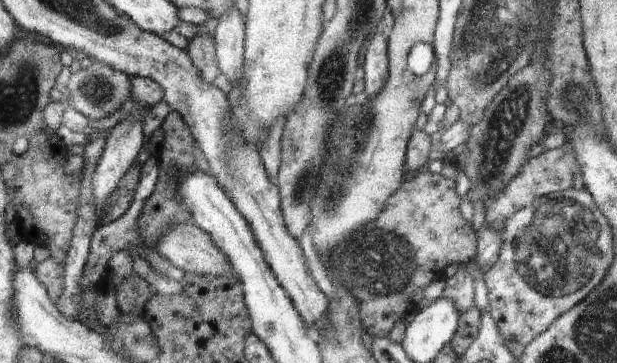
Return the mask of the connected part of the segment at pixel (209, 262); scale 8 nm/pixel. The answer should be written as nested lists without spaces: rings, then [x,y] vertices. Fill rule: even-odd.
[[[192,221],[174,223],[158,241],[158,253],[174,267],[196,275],[229,275],[234,273],[222,252],[208,233],[200,231]]]

